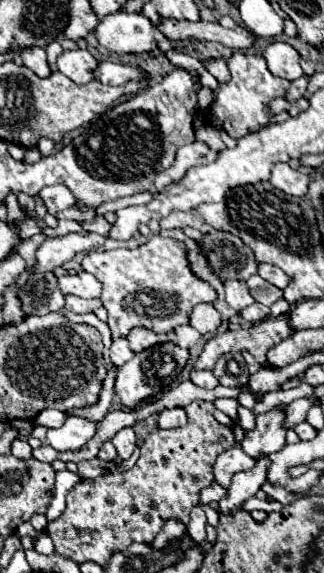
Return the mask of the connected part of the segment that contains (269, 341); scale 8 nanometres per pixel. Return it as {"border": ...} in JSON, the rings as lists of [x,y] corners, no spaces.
{"border":[[[280,315],[278,319],[264,319],[260,323],[254,323],[248,329],[238,331],[224,331],[220,335],[214,335],[206,345],[200,357],[194,361],[194,369],[214,369],[216,361],[232,351],[250,351],[260,365],[266,363],[266,351],[272,345],[278,345],[282,339],[292,335],[292,329],[288,329],[288,315]]]}

